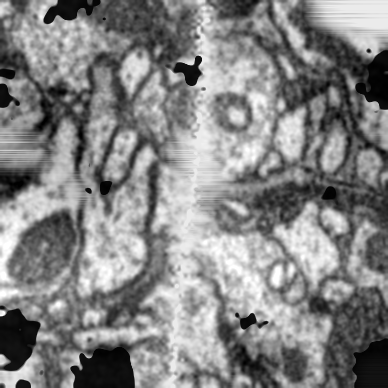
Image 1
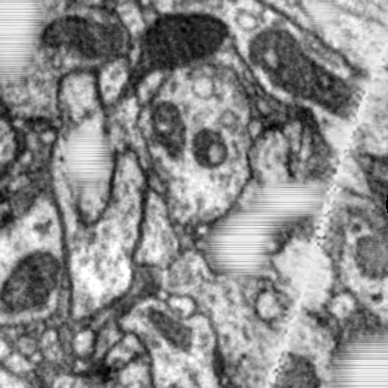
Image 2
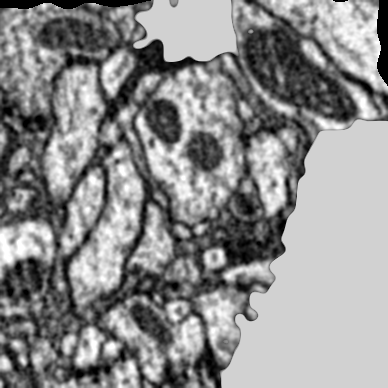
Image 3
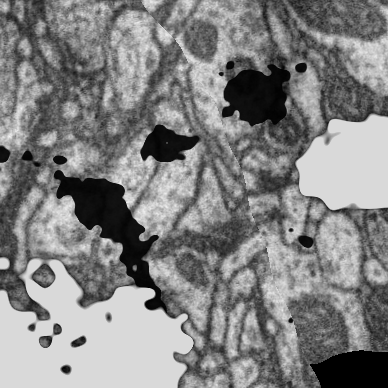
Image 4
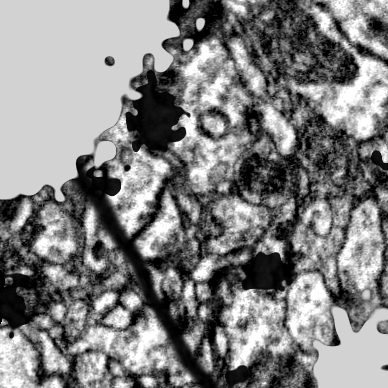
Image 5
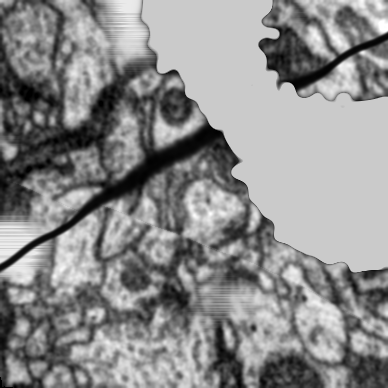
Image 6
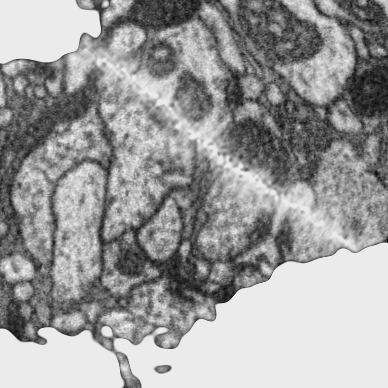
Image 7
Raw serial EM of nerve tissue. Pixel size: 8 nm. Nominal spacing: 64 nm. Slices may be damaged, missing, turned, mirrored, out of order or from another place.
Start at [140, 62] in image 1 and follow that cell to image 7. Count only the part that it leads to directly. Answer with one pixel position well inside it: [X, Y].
[118, 9]

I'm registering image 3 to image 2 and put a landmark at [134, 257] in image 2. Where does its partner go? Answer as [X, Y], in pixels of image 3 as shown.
[128, 260]

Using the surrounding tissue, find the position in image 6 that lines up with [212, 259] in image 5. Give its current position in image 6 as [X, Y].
[210, 260]

